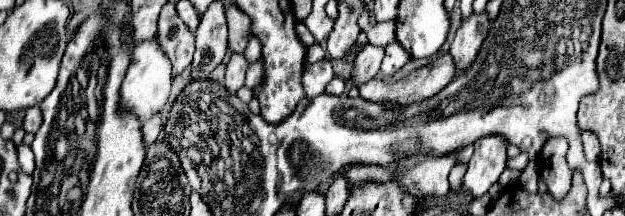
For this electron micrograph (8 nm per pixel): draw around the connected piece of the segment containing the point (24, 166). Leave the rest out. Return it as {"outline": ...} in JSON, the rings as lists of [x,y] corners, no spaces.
{"outline":[[[21,143],[21,145],[17,147],[17,153],[19,153],[19,165],[21,165],[21,171],[25,171],[25,173],[31,175],[35,163],[33,163],[33,153],[31,153],[29,145]]]}

